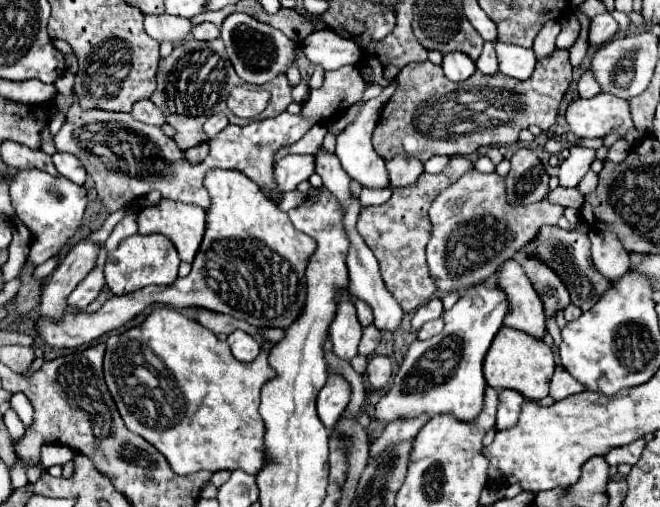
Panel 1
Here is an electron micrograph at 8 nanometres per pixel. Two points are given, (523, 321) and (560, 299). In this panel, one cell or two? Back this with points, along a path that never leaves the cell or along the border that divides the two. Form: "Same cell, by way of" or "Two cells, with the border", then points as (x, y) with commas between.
Two cells, with the border (520, 259), (527, 278), (530, 279), (534, 289), (538, 292), (539, 298), (542, 300), (546, 321)

